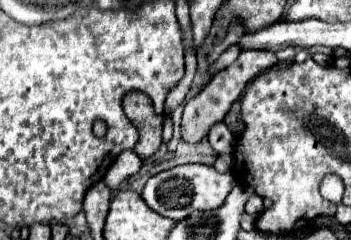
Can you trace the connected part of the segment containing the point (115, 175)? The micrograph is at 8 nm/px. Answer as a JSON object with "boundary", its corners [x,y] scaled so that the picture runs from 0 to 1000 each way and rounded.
{"boundary":[[[379,625],[348,629],[325,679],[313,688],[302,738],[296,738],[296,763],[313,779],[313,788],[336,788],[336,771],[348,754],[359,754],[368,738],[396,717],[405,696],[405,667]]]}

